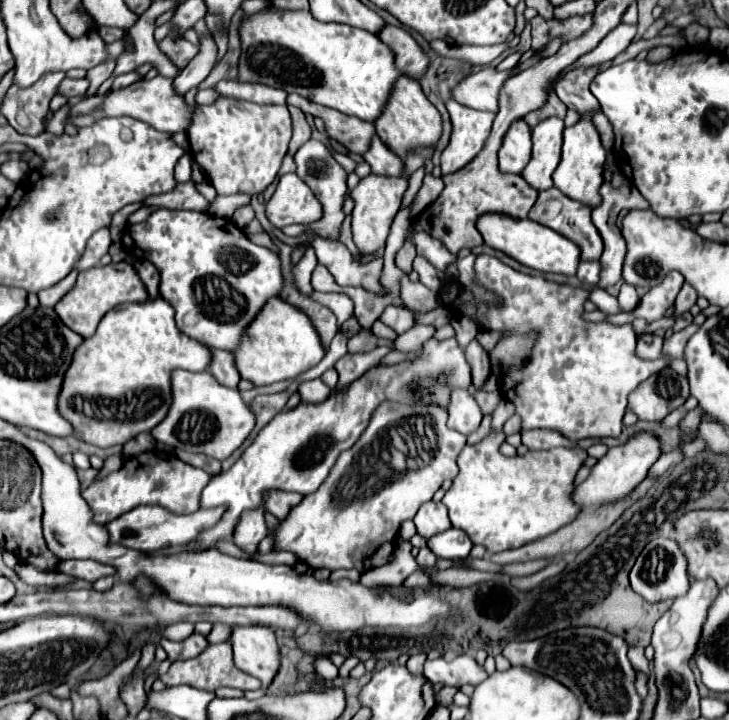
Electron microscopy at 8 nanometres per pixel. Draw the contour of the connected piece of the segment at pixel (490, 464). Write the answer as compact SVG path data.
M501 400L499 406L493 412L493 424L491 428L495 430L495 434L489 434L485 440L481 440L475 446L465 446L457 458L457 466L459 466L459 474L453 480L451 488L445 492L443 496L443 504L449 510L449 520L455 528L463 530L473 544L481 544L487 548L489 554L495 552L503 552L509 548L519 548L527 542L545 538L547 534L553 534L555 530L559 530L561 526L573 522L577 518L577 514L583 510L583 506L573 502L573 490L575 490L575 474L577 470L585 464L587 460L587 450L581 446L575 448L553 448L553 450L545 450L545 452L535 452L529 450L525 456L517 454L513 458L507 458L499 452L499 446L505 440L503 434L503 424L509 420L509 416L515 414L515 406L509 400Z

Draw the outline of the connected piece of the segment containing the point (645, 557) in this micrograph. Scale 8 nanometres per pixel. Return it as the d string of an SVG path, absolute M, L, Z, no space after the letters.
M669 538L651 540L639 554L629 578L631 578L631 588L637 594L641 594L647 602L661 602L661 600L683 596L683 594L687 594L689 582L691 582L689 574L687 574L687 560L685 560L681 548L677 546L677 542L669 540Z

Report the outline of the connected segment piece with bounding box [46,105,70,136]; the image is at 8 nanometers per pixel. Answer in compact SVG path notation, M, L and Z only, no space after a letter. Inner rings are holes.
M65 105L53 114L52 119L48 122L46 130L59 136L64 133L64 121L70 111L70 107Z

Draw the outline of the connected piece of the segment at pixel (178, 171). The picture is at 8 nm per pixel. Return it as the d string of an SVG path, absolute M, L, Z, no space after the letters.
M183 154L183 158L175 166L175 180L187 182L189 180L189 154Z

